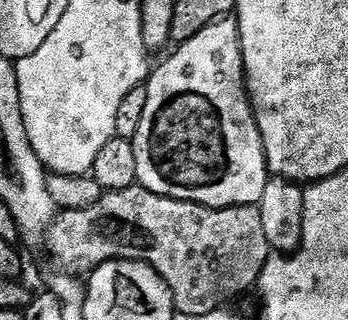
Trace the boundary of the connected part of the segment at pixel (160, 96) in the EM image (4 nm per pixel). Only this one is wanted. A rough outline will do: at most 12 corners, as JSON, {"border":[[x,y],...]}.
{"border":[[238,20],[152,68],[138,184],[214,209],[269,184]]}

